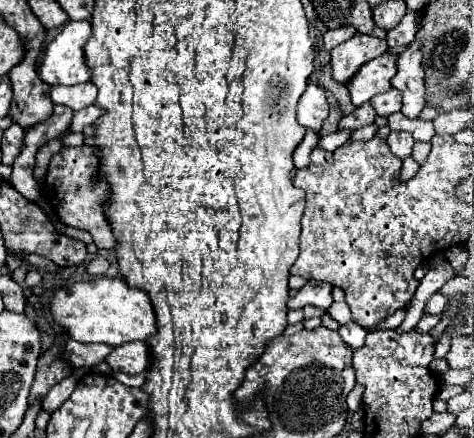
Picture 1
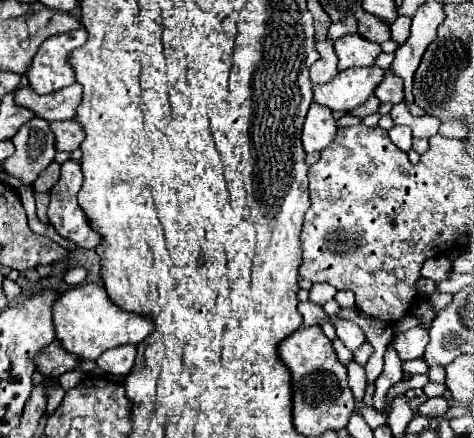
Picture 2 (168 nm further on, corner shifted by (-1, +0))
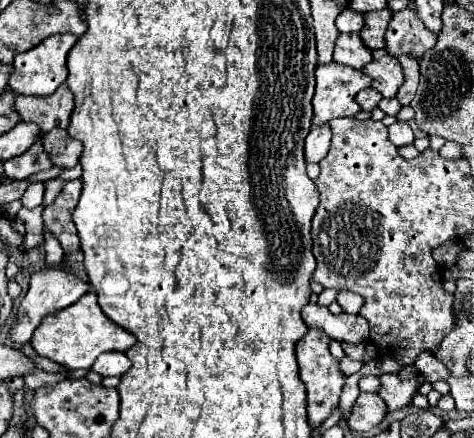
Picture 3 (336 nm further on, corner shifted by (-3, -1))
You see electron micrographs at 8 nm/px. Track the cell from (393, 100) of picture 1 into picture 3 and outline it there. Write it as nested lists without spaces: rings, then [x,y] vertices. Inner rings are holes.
[[[383,56],[381,60],[373,60],[369,62],[369,66],[363,66],[361,72],[371,78],[371,86],[385,98],[393,98],[399,86],[403,84],[401,64],[393,56]]]

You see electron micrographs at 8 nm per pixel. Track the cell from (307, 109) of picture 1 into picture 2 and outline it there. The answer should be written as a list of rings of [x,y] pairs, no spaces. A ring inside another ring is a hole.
[[[313,103],[305,117],[303,135],[301,135],[305,151],[307,153],[321,151],[335,139],[335,133],[337,133],[337,127],[335,127],[331,109],[325,109],[325,105]]]

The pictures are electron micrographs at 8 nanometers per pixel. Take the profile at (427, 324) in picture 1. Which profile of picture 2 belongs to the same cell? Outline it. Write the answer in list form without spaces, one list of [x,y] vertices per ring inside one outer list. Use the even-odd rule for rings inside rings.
[[[413,327],[405,333],[397,333],[393,339],[393,347],[397,349],[397,353],[403,361],[409,361],[409,359],[417,359],[423,355],[427,341],[429,341],[427,329],[425,327]]]

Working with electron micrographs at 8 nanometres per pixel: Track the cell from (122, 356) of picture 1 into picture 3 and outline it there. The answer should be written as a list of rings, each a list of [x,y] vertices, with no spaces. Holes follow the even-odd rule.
[[[105,352],[91,368],[101,376],[123,376],[131,368],[131,360],[123,352]]]

